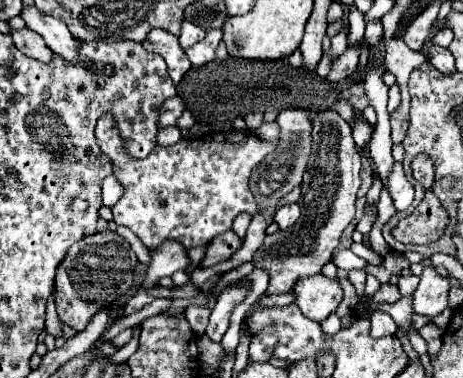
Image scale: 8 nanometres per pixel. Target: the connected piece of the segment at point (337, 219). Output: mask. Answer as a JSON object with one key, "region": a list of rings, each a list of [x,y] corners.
{"region":[[[333,111],[317,113],[311,125],[311,155],[301,183],[301,197],[297,201],[301,205],[301,217],[291,229],[267,235],[253,255],[253,265],[269,273],[265,295],[289,293],[299,279],[319,275],[323,265],[331,261],[343,229],[355,215],[355,195],[361,185],[361,155],[351,137],[351,127]]]}

